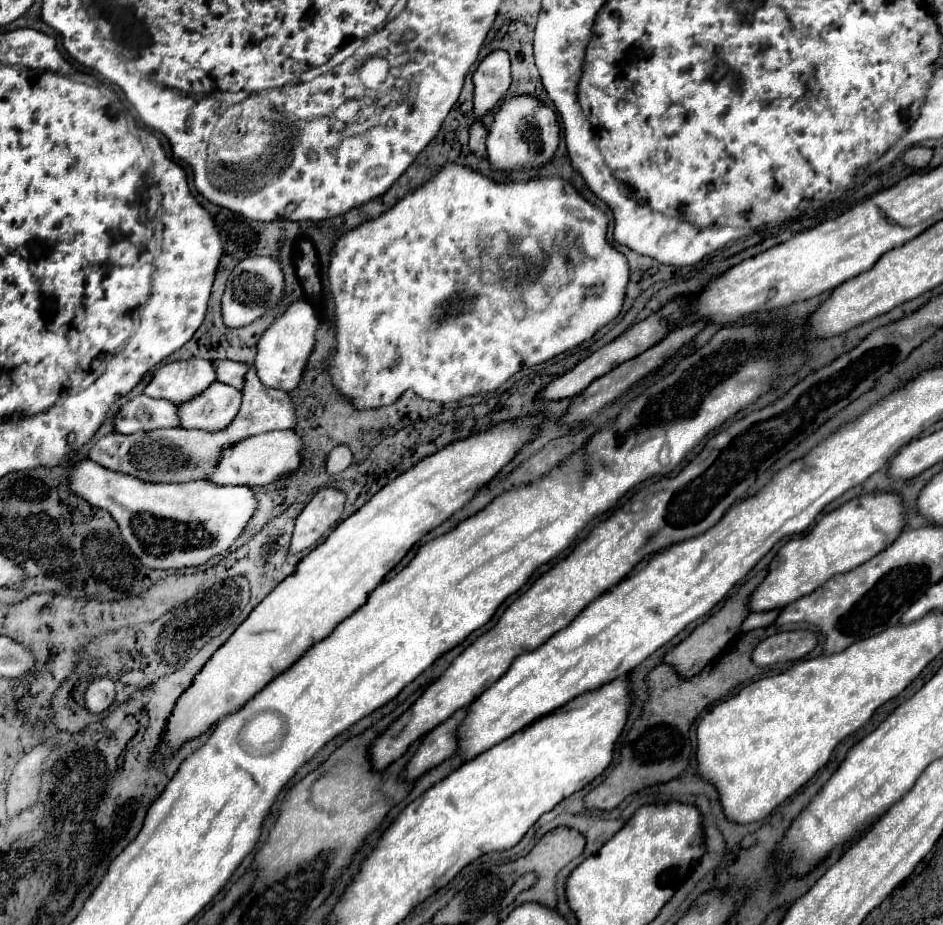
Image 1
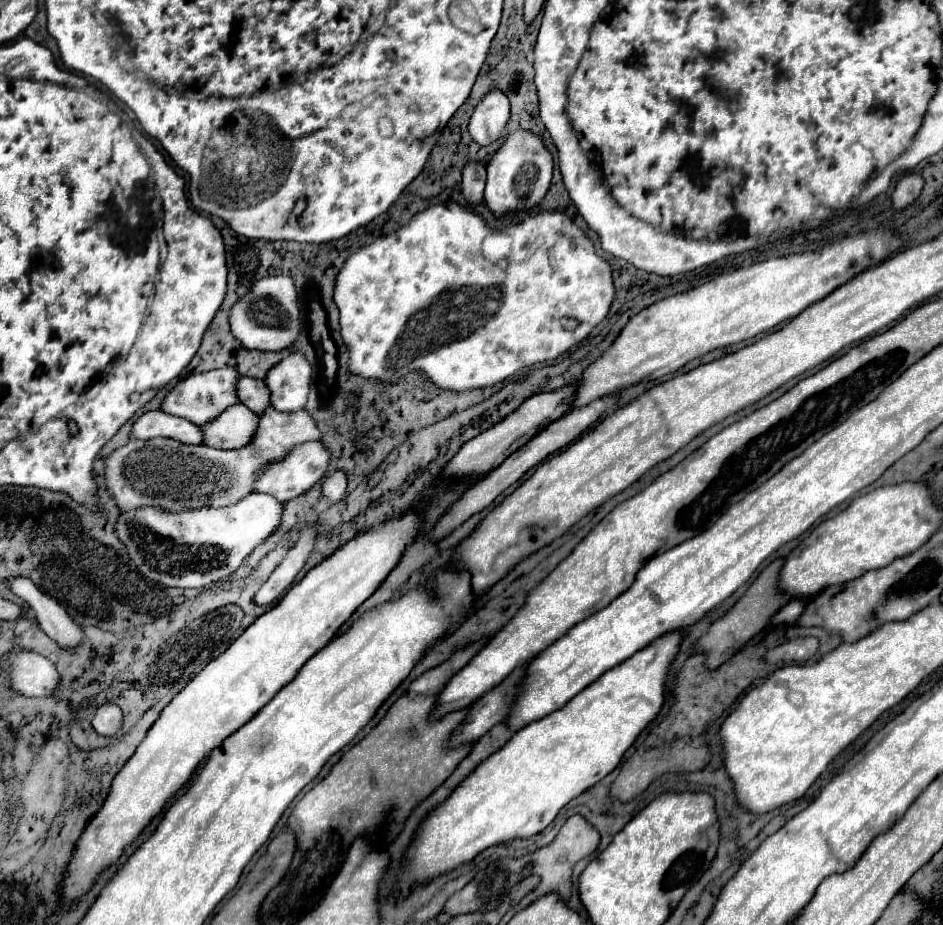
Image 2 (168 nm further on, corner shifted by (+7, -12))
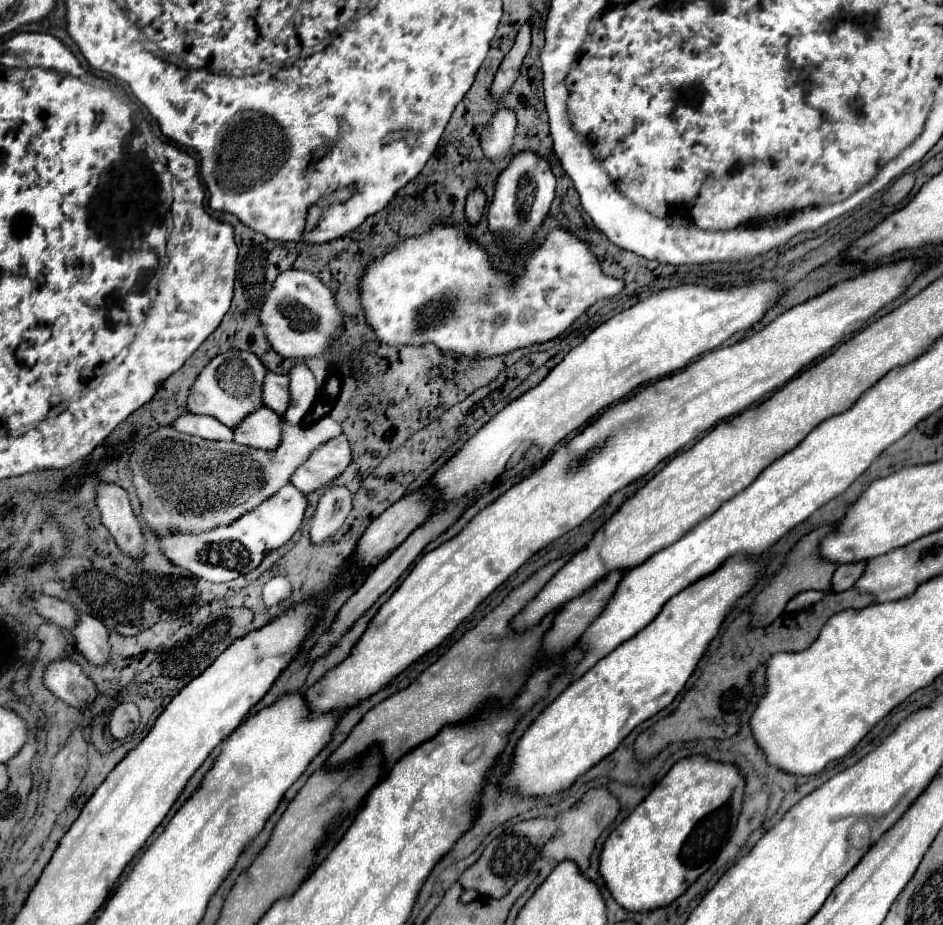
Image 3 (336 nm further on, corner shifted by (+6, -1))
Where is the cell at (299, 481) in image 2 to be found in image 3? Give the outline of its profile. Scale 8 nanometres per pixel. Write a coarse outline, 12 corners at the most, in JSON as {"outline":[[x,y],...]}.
{"outline":[[346,435],[318,447],[296,469],[302,493],[326,487],[350,465]]}

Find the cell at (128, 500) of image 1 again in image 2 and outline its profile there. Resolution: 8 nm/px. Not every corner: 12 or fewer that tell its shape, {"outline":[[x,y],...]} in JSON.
{"outline":[[283,504],[119,510],[145,578],[205,588],[279,526]]}

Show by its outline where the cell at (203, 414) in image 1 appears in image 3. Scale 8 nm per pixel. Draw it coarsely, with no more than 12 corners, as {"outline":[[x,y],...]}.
{"outline":[[256,409],[234,429],[234,443],[274,451],[282,419]]}

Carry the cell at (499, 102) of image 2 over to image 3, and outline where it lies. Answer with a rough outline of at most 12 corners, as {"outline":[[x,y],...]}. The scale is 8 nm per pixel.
{"outline":[[500,109],[482,131],[482,151],[502,161],[514,143],[516,115]]}

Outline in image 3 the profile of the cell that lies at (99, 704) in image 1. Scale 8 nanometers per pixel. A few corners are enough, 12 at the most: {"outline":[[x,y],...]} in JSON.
{"outline":[[120,703],[110,717],[110,733],[126,739],[140,725],[134,703]]}

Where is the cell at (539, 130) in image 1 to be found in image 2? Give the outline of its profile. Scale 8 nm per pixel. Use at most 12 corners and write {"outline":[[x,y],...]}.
{"outline":[[511,130],[487,162],[497,216],[537,206],[553,156],[541,136]]}

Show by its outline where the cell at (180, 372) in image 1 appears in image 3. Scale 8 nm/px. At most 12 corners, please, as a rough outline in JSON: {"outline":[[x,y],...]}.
{"outline":[[226,351],[198,375],[188,411],[238,427],[264,407],[266,367]]}

